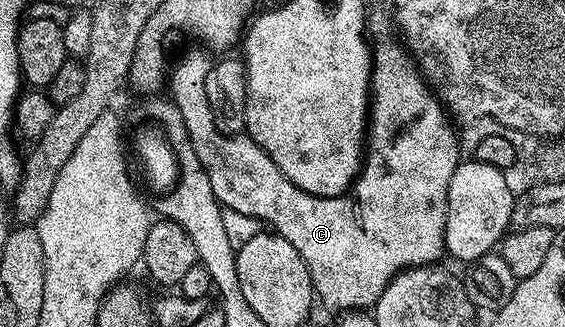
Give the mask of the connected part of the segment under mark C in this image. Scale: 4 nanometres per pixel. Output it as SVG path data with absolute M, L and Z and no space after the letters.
M371 16L368 33L372 38L372 68L368 101L368 144L364 149L361 173L352 188L341 197L317 197L305 193L282 174L269 155L249 135L227 135L216 127L204 79L212 64L209 52L190 49L168 73L169 96L180 109L192 148L207 172L212 191L222 209L252 215L260 223L266 221L273 232L279 233L304 259L314 284L317 300L338 311L358 311L373 306L384 287L397 273L415 265L433 265L446 253L446 212L448 183L454 168L460 164L460 137L450 124L443 104L426 84L418 62L410 56L405 44L396 36L391 18Z

